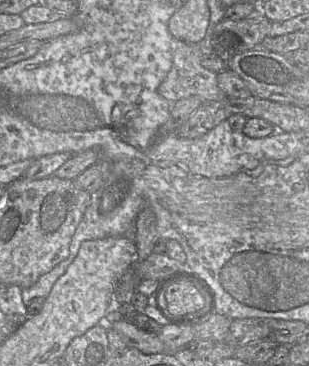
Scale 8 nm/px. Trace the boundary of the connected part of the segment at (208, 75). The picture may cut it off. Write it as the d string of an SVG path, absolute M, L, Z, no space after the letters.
M173 37L172 67L158 87L158 93L171 102L199 97L204 102L222 101L227 97L219 88L217 73L201 64L202 51L194 43Z

